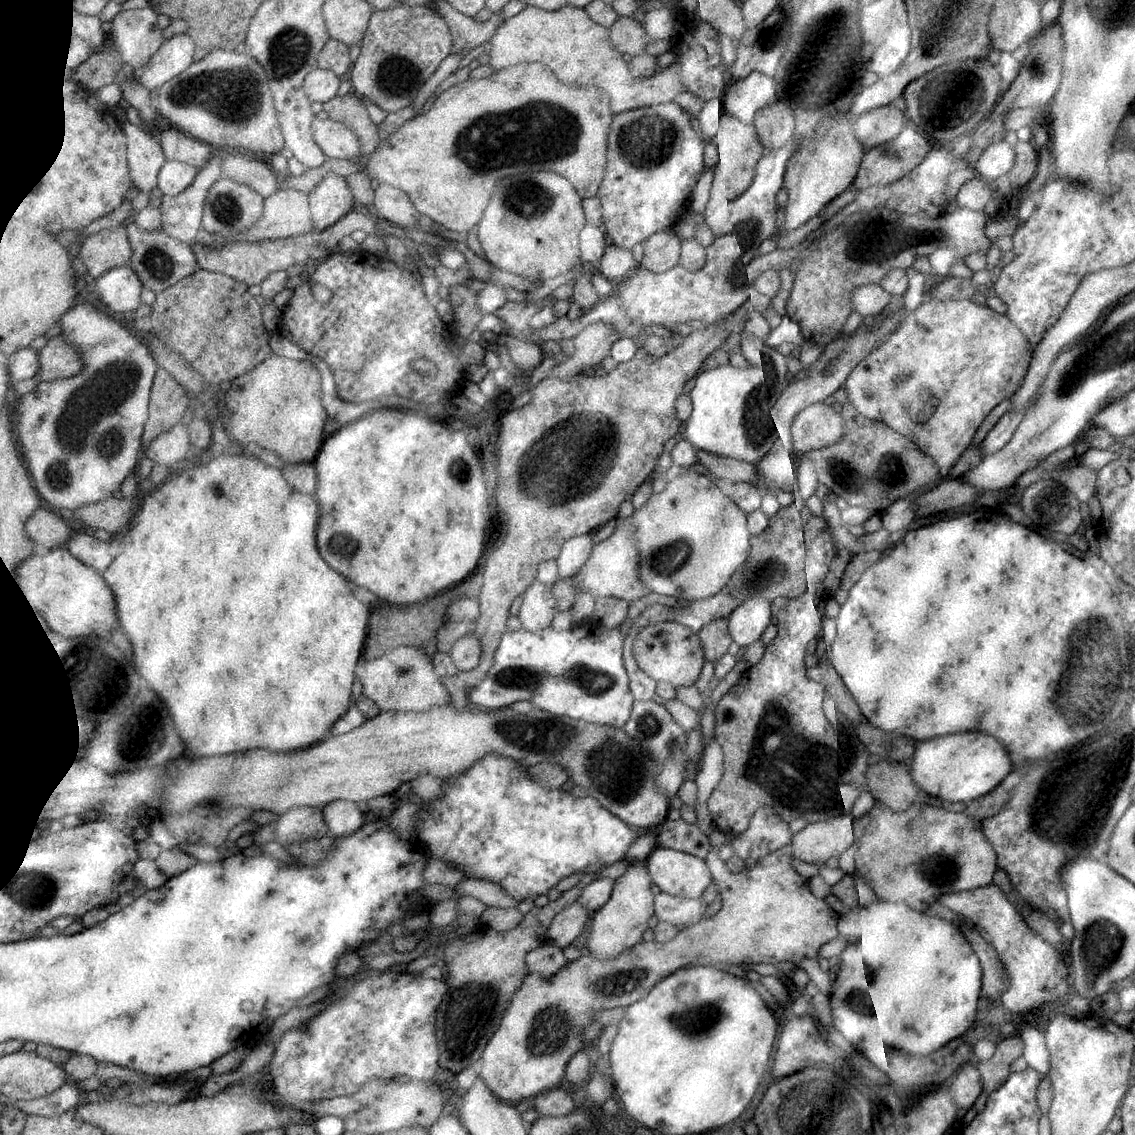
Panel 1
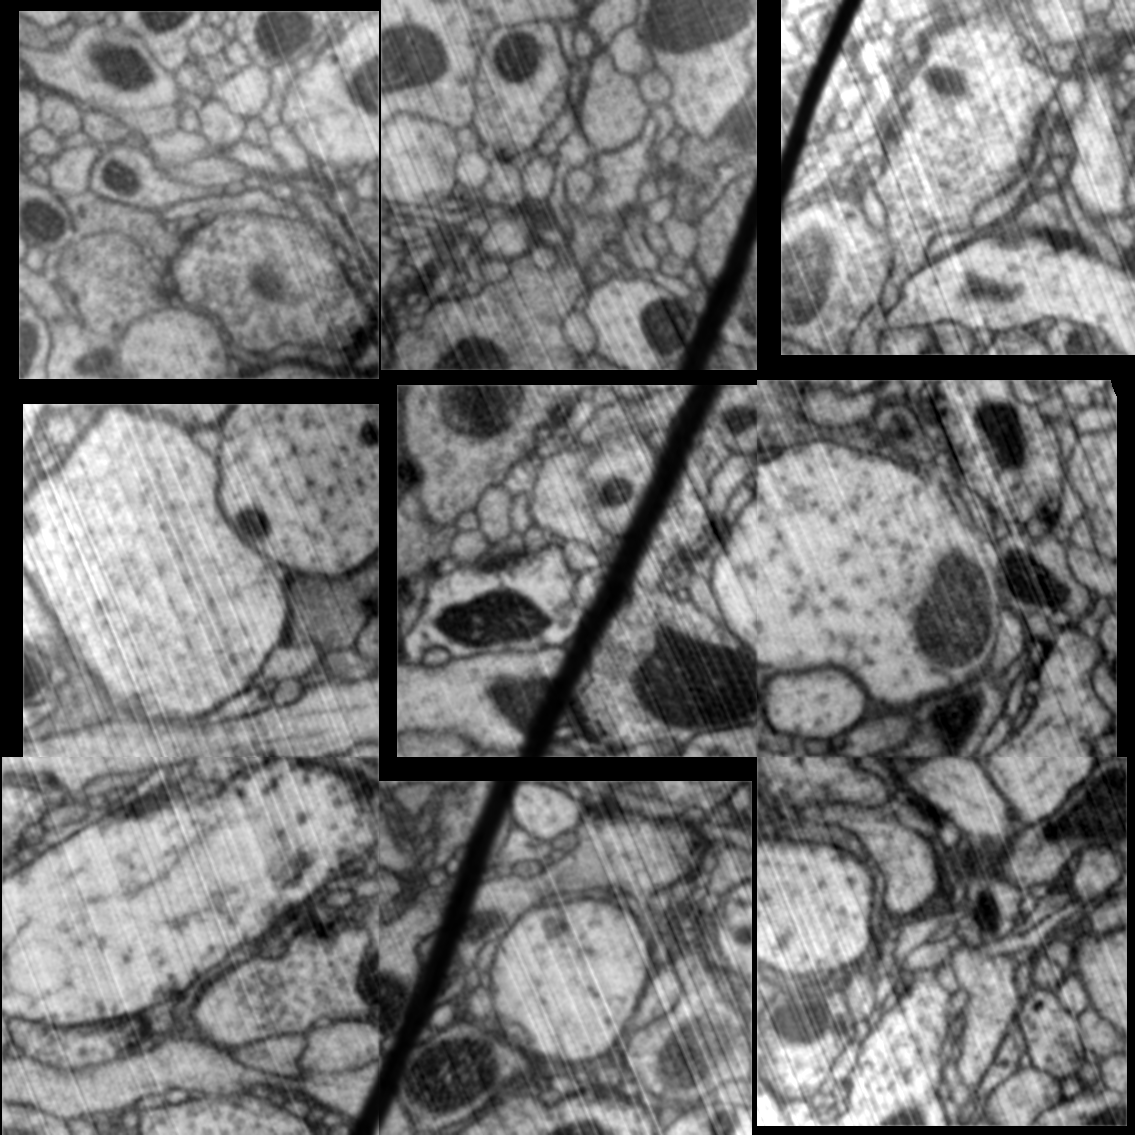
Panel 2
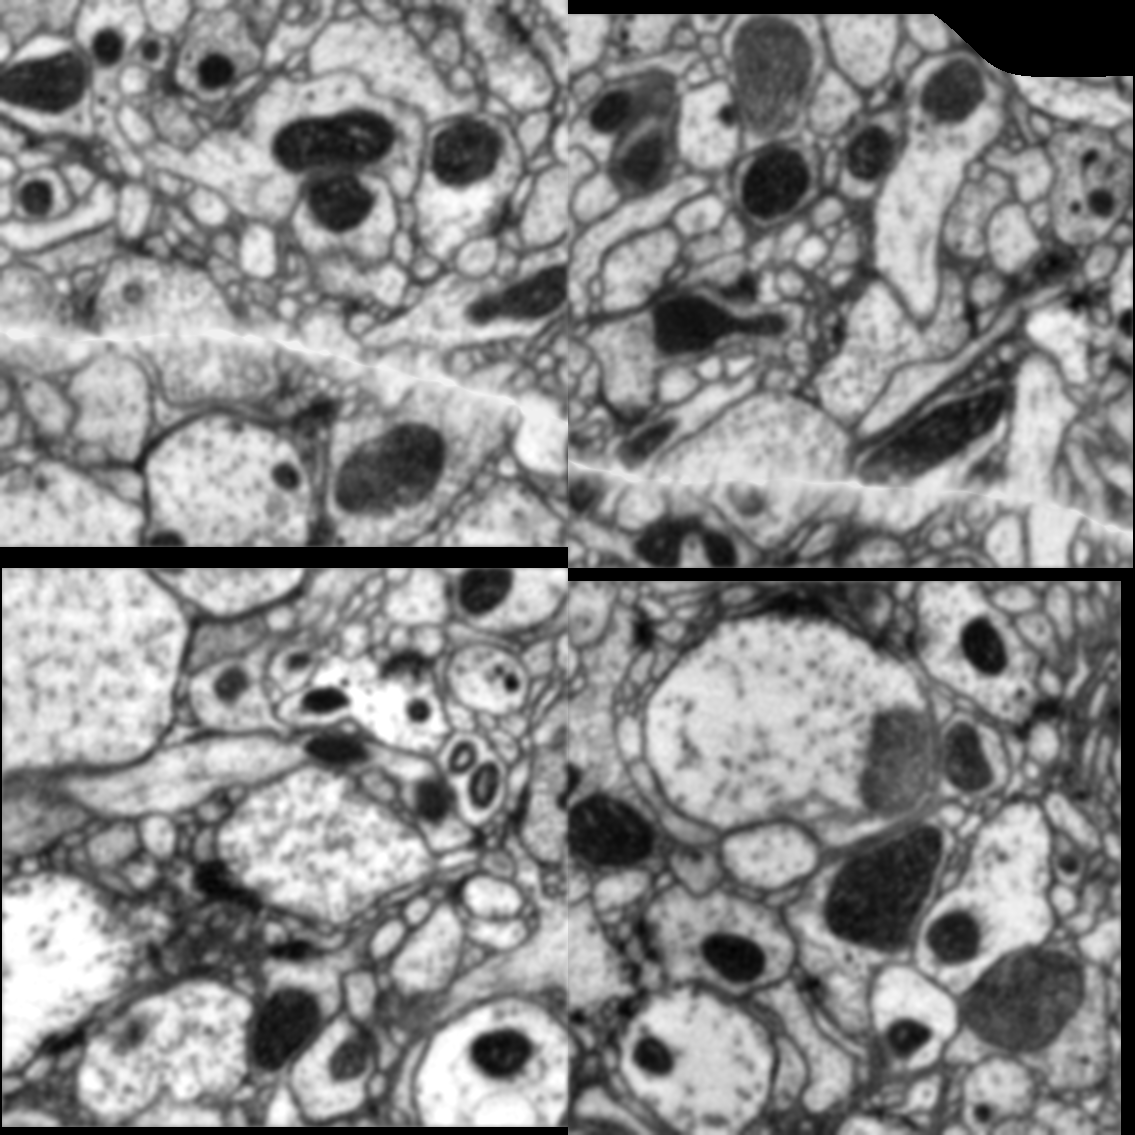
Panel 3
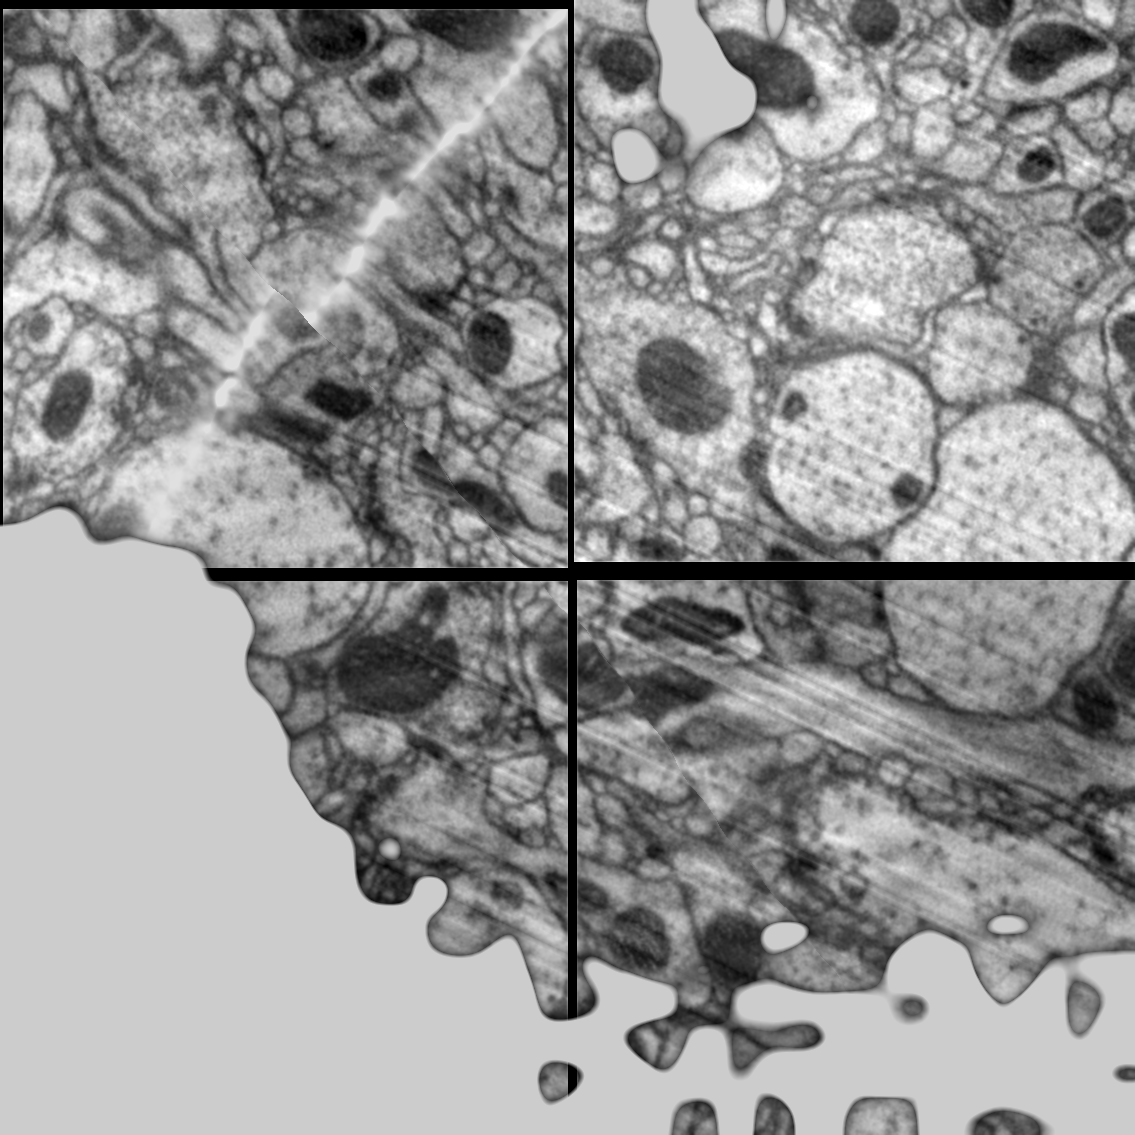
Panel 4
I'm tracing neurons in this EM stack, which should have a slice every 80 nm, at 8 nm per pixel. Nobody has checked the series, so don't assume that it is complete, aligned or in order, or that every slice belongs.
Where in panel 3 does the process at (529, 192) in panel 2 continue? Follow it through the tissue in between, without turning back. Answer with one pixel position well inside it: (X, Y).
(476, 259)

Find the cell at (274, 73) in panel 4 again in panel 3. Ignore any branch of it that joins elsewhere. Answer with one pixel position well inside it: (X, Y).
(811, 252)

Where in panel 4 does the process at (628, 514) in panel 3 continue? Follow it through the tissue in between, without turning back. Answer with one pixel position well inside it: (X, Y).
(422, 386)

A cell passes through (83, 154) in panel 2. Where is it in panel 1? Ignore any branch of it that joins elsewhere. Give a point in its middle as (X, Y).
(183, 215)

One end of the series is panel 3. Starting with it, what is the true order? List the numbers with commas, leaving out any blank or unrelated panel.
3, 1, 4, 2

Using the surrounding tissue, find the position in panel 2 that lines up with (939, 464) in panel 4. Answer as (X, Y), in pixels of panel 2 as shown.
(218, 490)

